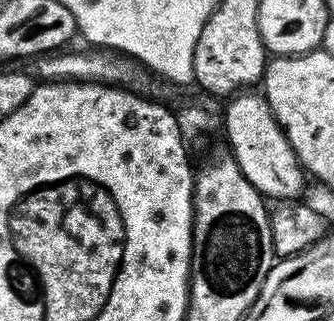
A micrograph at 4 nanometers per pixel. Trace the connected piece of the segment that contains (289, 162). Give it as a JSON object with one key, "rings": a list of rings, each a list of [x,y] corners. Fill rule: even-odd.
{"rings":[[[234,102],[227,108],[230,109],[222,116],[223,128],[220,128],[220,132],[226,135],[226,140],[230,143],[229,155],[244,174],[244,178],[263,198],[270,199],[271,196],[278,200],[274,202],[293,201],[293,196],[302,188],[304,172],[293,148],[287,143],[286,136],[262,127],[257,112],[249,103]],[[237,124],[251,124],[254,128],[234,128]]]}

